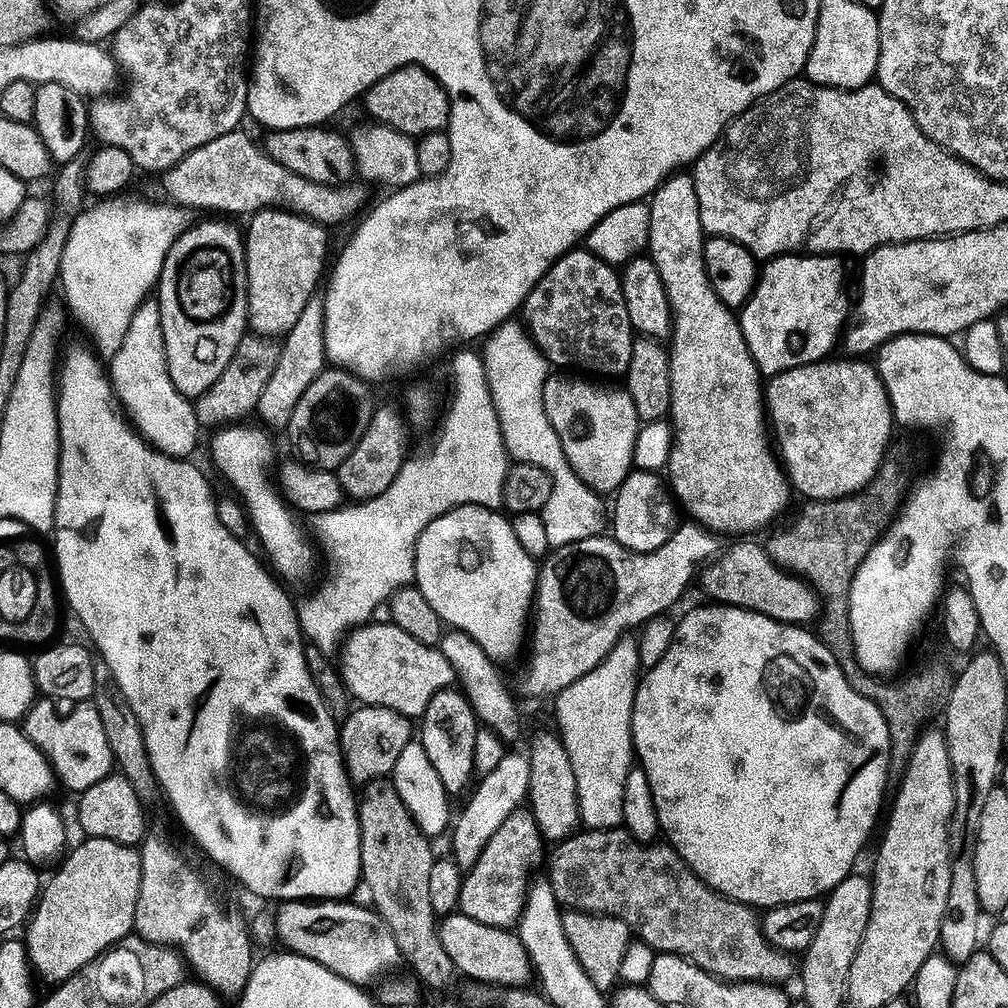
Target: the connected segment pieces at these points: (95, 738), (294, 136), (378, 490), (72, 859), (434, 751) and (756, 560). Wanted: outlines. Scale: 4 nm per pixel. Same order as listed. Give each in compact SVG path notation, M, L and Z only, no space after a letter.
M37 699L24 717L22 727L30 742L34 742L34 746L38 746L38 750L42 750L44 757L52 763L57 781L75 794L82 794L90 790L90 786L98 786L98 782L113 775L116 759L102 727L102 714L98 714L95 703L73 704L67 709L69 712L64 713L56 708L59 707L55 700Z
M331 127L295 128L281 132L268 132L266 151L268 156L294 174L321 183L322 186L336 187L349 185L357 179L356 155L352 152L349 137L340 132L331 132Z
M377 407L376 416L366 430L362 442L358 442L354 454L350 454L350 458L346 458L346 462L342 462L338 473L340 485L349 501L373 500L386 494L386 490L390 490L390 486L394 486L394 478L398 478L404 461L410 456L408 428L410 429L409 421L401 409L399 412L396 408Z
M87 837L83 842L84 844L63 859L56 876L49 885L45 885L32 914L34 918L28 928L28 938L24 940L31 969L50 982L58 982L54 984L67 983L82 967L117 947L125 937L135 931L138 895L141 894L142 882L139 849L111 842L110 839Z
M449 690L434 694L430 706L426 706L418 724L418 740L424 745L434 770L438 770L438 778L442 778L442 786L446 786L449 794L464 792L468 783L469 788L473 783L472 776L477 775L476 743L481 730L482 725L476 719L468 697L461 691Z
M763 543L740 544L727 552L728 549L699 573L698 584L712 599L709 601L730 608L745 608L747 612L757 612L783 624L812 626L821 619L822 605L816 591L799 576L783 572L768 557Z

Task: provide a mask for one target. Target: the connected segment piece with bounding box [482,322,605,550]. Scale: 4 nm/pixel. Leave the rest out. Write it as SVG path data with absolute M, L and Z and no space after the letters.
M506 323L487 337L488 349L483 349L482 359L509 457L516 464L540 467L552 479L553 493L542 515L550 546L555 550L601 535L605 531L604 504L600 501L603 500L601 493L593 492L582 478L578 478L574 466L570 466L562 450L562 442L554 426L550 426L544 405L544 387L550 377L550 365L536 349L536 343L525 325L516 323Z

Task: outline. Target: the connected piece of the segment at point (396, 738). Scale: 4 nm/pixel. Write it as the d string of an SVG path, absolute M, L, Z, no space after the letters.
M360 706L357 709L339 725L340 749L353 785L367 786L372 780L388 778L395 773L402 750L414 742L414 724L409 717L389 708Z

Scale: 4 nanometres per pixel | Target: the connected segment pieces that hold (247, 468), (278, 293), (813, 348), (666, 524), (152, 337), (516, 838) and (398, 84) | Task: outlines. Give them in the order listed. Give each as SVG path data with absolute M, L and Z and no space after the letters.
M241 422L235 426L225 426L213 435L216 437L212 440L212 464L220 471L221 478L233 488L229 489L235 493L244 509L248 511L251 531L254 536L256 532L257 538L260 539L265 552L263 555L266 560L268 555L267 563L271 571L285 585L304 584L316 572L317 549L310 536L308 541L308 536L300 525L301 517L284 499L274 479L273 469L278 464L275 442L267 436L268 432L263 427L251 428L248 424L250 423Z
M275 206L257 212L251 217L252 225L246 228L244 253L248 259L248 323L251 331L260 337L283 338L298 326L298 318L302 318L302 310L317 299L316 287L326 276L324 259L328 256L329 229L298 213Z
M789 254L778 256L763 265L760 281L747 304L739 313L742 334L750 354L765 377L781 376L795 368L819 364L831 357L841 343L850 323L853 301L848 301L848 276L844 264L836 254Z
M634 470L616 493L613 539L634 553L653 553L669 541L678 526L675 501L655 471Z
M150 298L141 306L130 324L126 338L123 339L122 349L110 361L108 376L116 391L116 398L120 401L125 416L128 417L133 428L152 445L156 451L164 456L172 456L175 460L188 460L196 452L200 444L202 429L196 417L195 403L189 397L183 396L174 386L170 378L169 364L166 362L165 334L162 333L161 310L159 301Z
M519 810L510 814L502 830L490 838L490 846L484 848L476 865L463 877L459 904L463 916L474 918L474 922L482 926L515 929L524 916L524 905L533 883L532 871L544 847L546 841L540 835L540 827L536 825L531 811Z
M411 64L374 85L362 97L362 105L373 116L377 125L392 128L403 136L419 138L443 132L452 117L452 97L425 68Z

